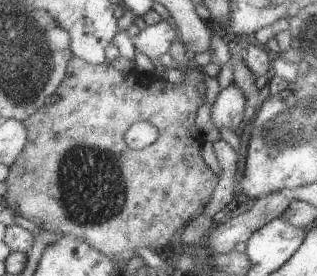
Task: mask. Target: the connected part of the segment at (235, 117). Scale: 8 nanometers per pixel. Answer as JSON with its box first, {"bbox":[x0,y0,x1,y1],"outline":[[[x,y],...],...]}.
{"bbox":[210,82,244,130],"outline":[[[231,82],[222,88],[210,107],[212,124],[219,128],[235,130],[243,116],[244,94],[239,87]]]}

